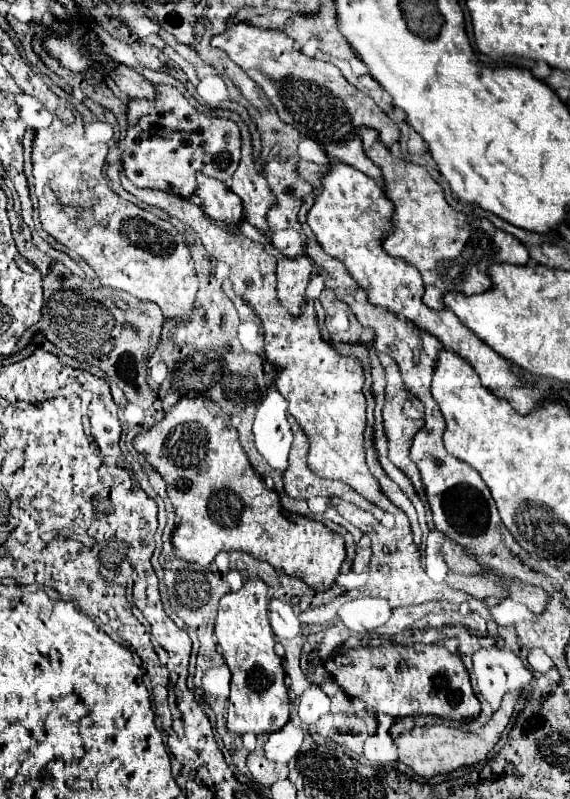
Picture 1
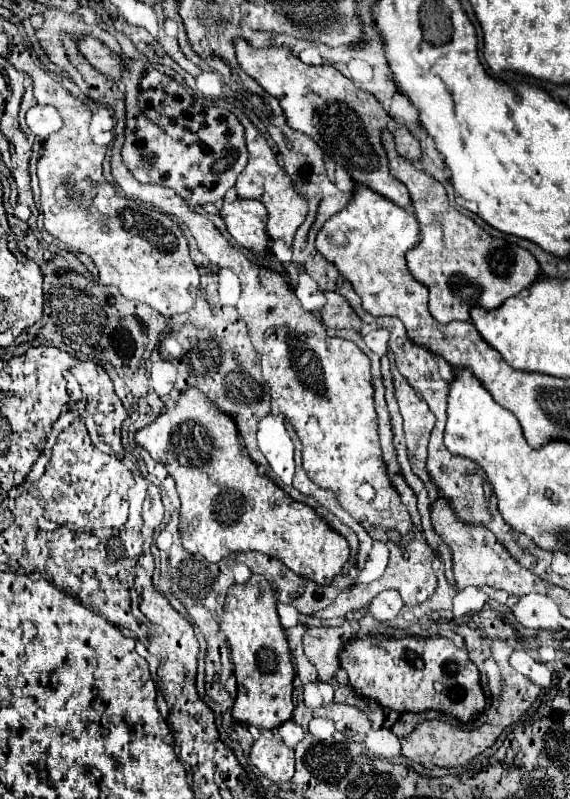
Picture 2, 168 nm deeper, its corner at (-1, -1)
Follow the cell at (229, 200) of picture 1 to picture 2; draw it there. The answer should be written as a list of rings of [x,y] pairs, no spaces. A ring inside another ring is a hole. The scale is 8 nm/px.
[[[254,199],[224,201],[220,209],[230,235],[252,253],[266,257],[270,251],[270,237],[266,235],[266,207]]]

